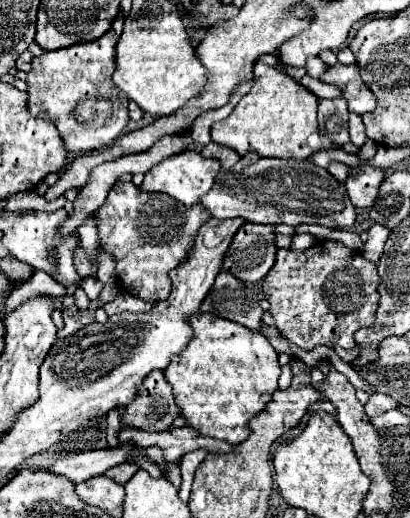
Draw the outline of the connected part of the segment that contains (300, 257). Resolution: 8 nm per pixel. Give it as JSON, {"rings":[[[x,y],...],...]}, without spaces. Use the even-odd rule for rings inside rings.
{"rings":[[[319,241],[313,247],[303,249],[303,251],[279,249],[277,261],[263,281],[263,293],[271,305],[271,315],[277,321],[277,329],[281,329],[285,333],[285,337],[289,341],[293,341],[295,345],[299,345],[301,349],[311,351],[317,345],[327,345],[327,347],[341,345],[345,349],[353,349],[355,347],[353,333],[359,327],[373,323],[377,301],[379,301],[377,285],[379,285],[379,275],[377,275],[375,263],[363,259],[363,255],[359,251],[347,249],[341,241]],[[333,281],[337,285],[341,285],[343,289],[347,289],[347,293],[339,295],[339,289],[335,289]]]}

